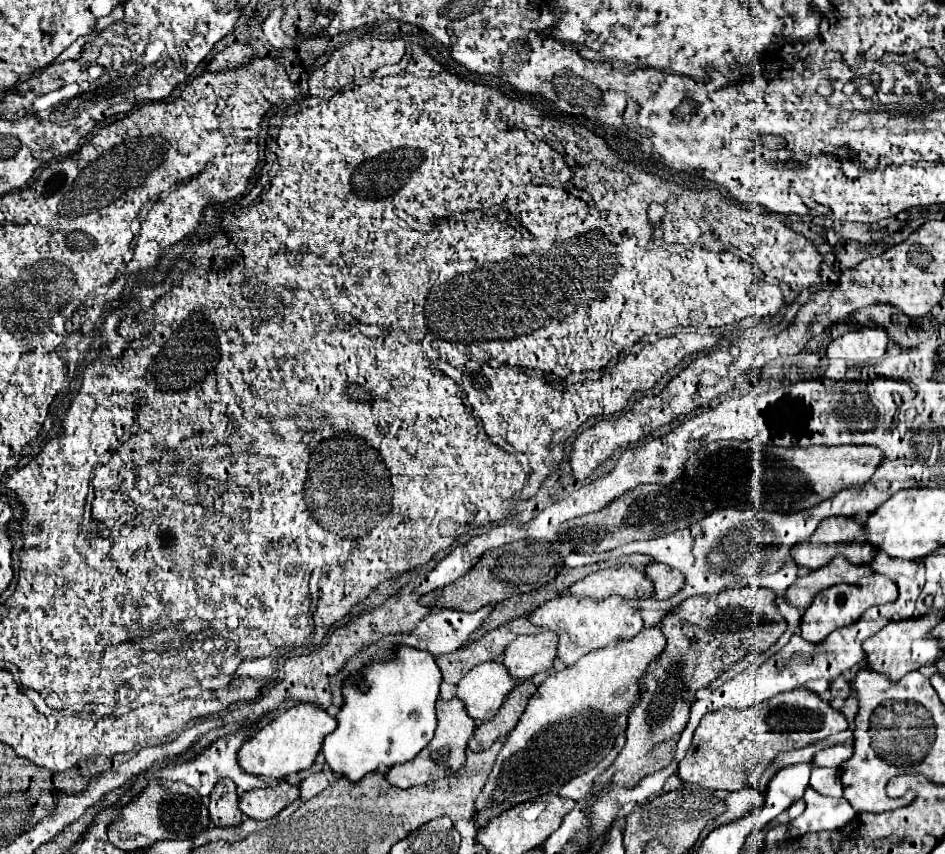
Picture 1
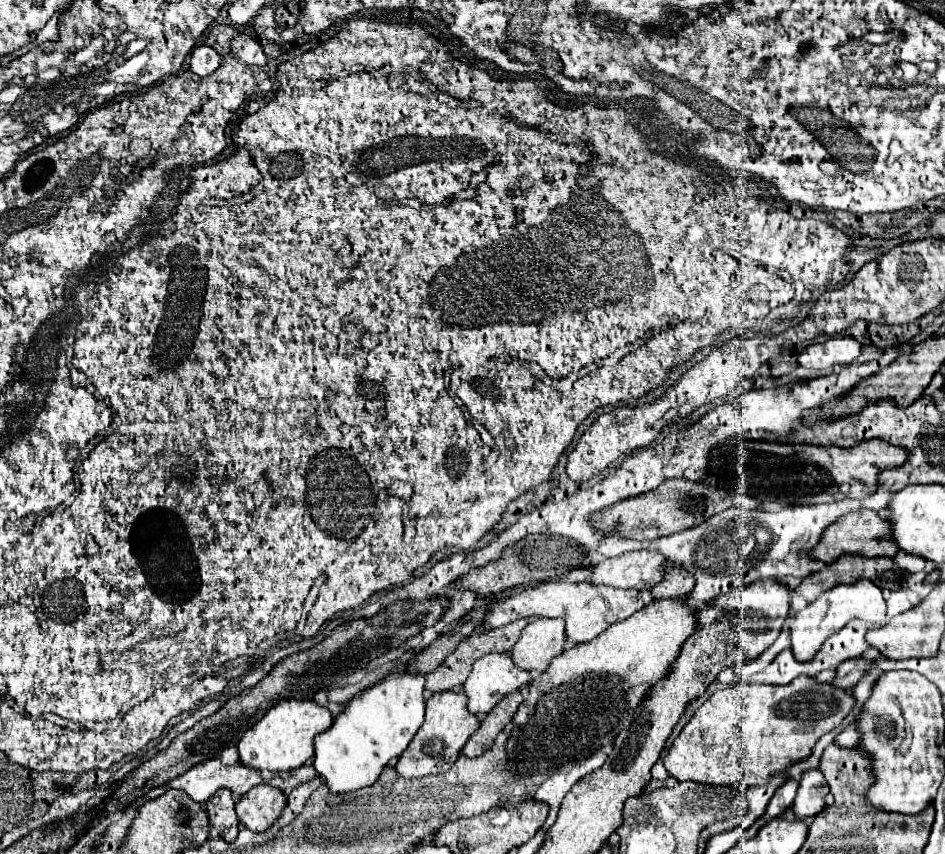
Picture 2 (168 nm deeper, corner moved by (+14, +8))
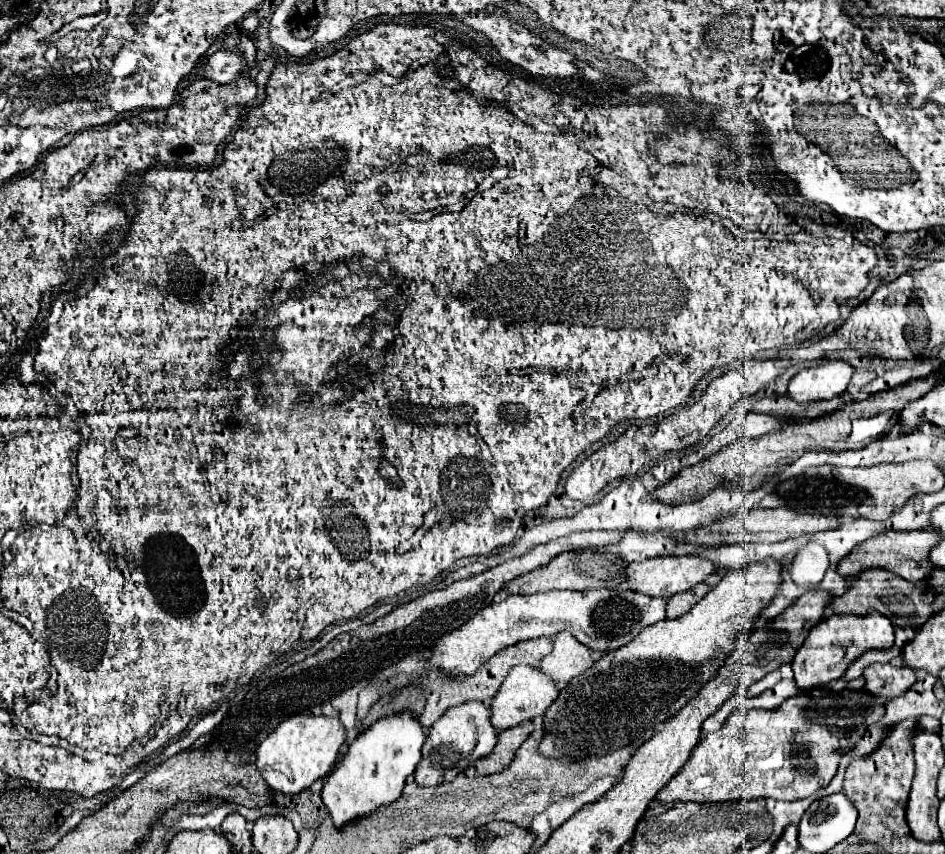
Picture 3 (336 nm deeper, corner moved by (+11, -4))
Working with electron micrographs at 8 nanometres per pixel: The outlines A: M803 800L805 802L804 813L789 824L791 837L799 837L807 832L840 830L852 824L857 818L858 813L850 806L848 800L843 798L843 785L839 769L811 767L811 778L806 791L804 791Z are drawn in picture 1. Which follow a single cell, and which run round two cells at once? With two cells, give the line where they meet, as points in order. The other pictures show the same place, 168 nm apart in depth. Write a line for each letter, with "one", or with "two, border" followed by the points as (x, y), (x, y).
A: two, border (808, 785), (820, 793), (842, 797)

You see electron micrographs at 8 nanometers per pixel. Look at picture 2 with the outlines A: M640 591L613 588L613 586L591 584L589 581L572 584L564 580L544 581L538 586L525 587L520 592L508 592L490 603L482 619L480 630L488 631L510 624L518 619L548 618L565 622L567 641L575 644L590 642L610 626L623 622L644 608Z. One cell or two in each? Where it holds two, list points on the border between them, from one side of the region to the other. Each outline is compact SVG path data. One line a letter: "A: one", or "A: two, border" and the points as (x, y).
A: one

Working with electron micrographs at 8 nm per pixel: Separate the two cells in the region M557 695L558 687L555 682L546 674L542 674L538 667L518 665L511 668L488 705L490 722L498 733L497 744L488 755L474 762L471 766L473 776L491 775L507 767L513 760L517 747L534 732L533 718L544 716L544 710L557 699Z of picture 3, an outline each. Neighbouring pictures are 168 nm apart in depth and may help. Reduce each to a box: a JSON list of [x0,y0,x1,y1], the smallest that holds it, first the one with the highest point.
[[490,665,558,732],[471,721,534,776]]

